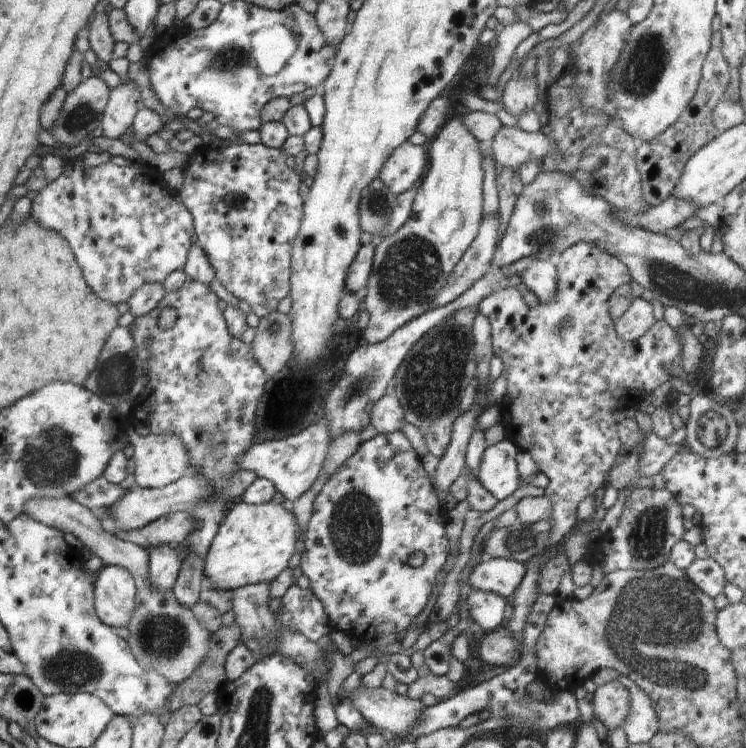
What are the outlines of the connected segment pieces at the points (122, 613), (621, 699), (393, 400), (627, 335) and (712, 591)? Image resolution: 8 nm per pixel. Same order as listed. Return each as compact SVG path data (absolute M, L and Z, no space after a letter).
M104 565L93 587L93 605L99 619L109 627L125 627L135 609L137 593L130 572L118 565Z
M619 680L607 682L593 693L593 716L612 732L623 726L630 710L630 699L629 690Z
M394 394L384 395L374 403L370 422L378 434L400 431L400 427L406 422L401 404Z
M636 297L630 303L628 310L615 322L617 335L630 344L637 343L655 324L654 303Z
M706 558L696 559L695 562L686 568L686 576L690 578L691 583L696 584L702 592L708 594L710 598L716 598L723 593L726 584L724 570L718 562Z

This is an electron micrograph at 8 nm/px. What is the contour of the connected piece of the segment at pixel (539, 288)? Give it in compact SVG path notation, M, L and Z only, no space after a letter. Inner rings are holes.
M534 259L520 274L527 290L536 294L538 301L546 302L556 292L557 268L555 263Z

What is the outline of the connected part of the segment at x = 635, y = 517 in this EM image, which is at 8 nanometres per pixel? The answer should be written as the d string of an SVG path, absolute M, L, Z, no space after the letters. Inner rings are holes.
M640 487L633 489L625 499L623 515L619 520L619 525L614 526L613 530L597 536L596 544L592 546L592 556L588 560L592 567L599 566L602 568L604 574L624 569L638 569L641 571L662 566L662 564L669 562L674 544L680 542L686 532L684 527L685 518L682 514L683 505L678 503L670 490Z

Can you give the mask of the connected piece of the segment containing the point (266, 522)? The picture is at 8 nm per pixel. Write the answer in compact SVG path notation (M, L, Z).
M244 501L234 504L206 554L203 574L209 581L209 588L233 591L248 584L272 582L281 570L290 566L289 560L294 555L298 538L296 528L296 518L289 505L272 501L259 505L249 505Z

